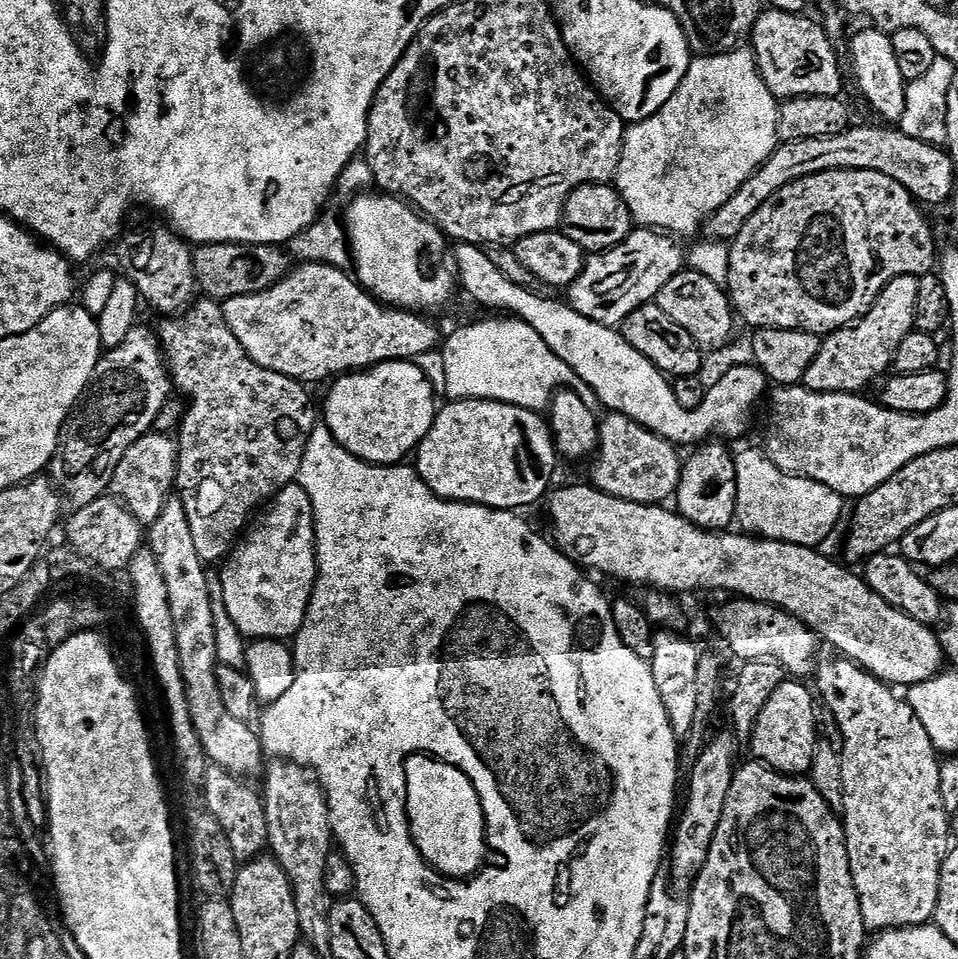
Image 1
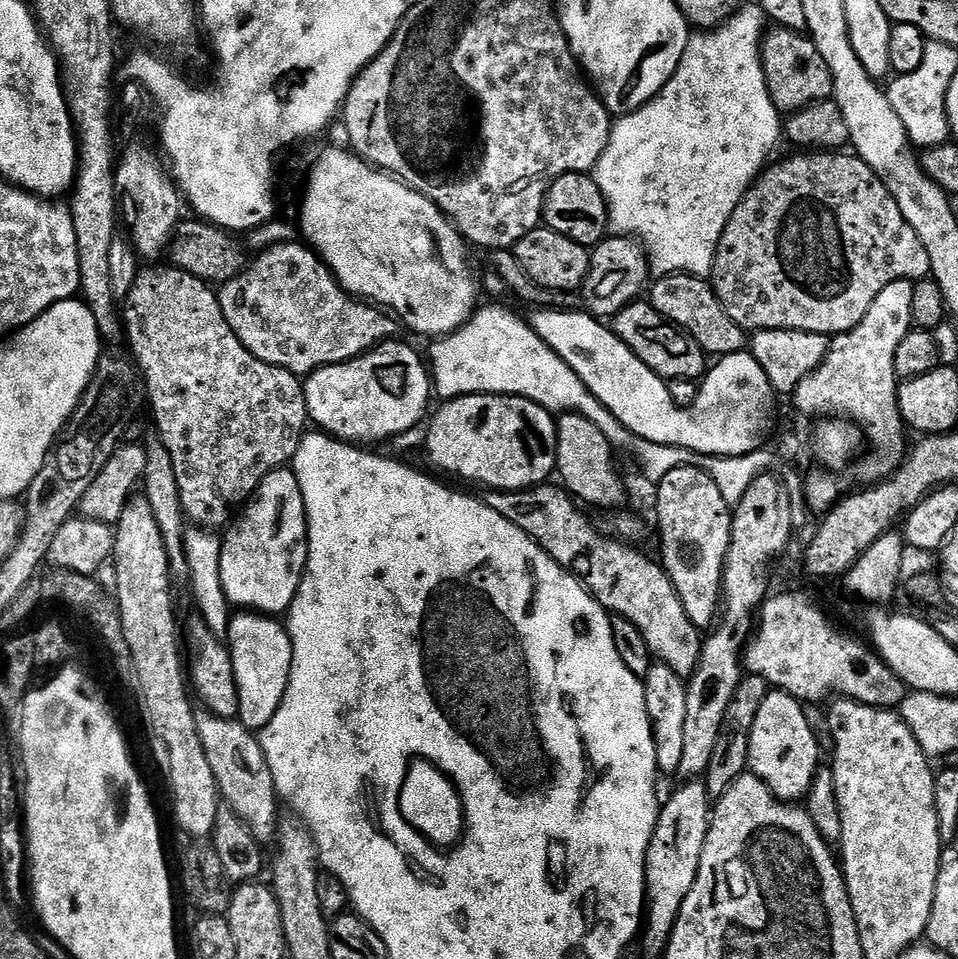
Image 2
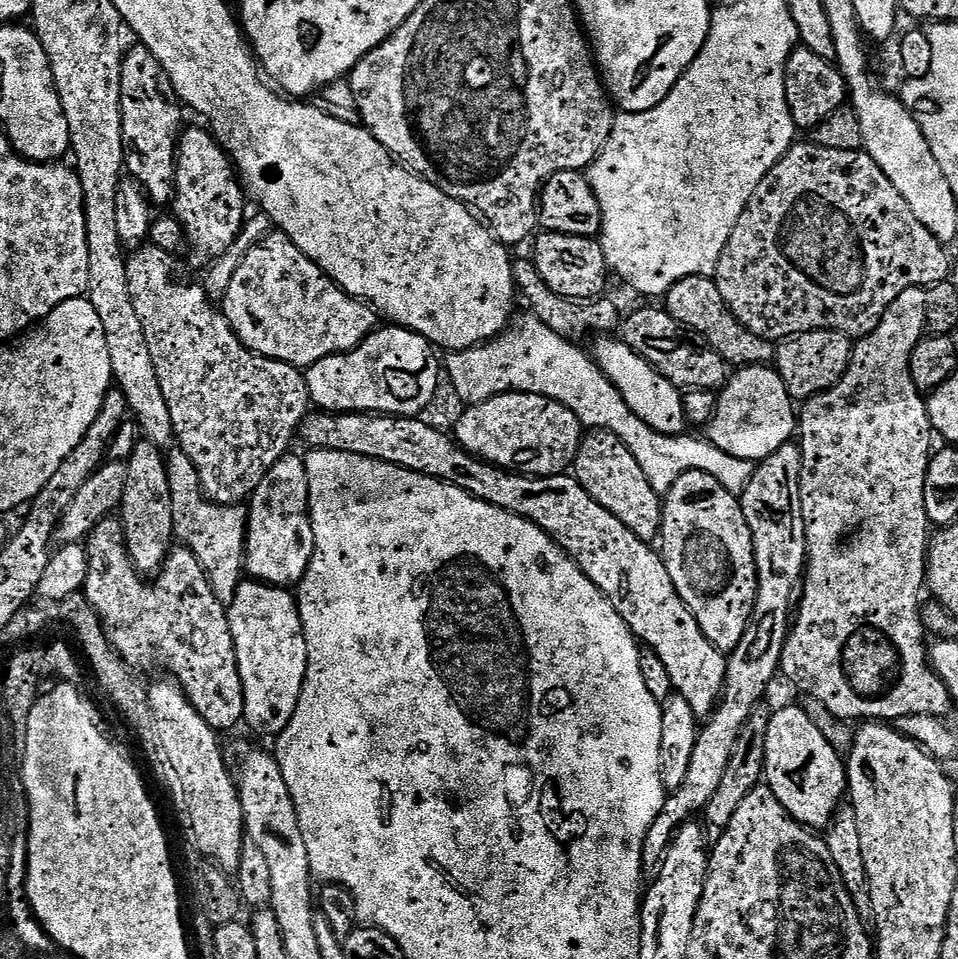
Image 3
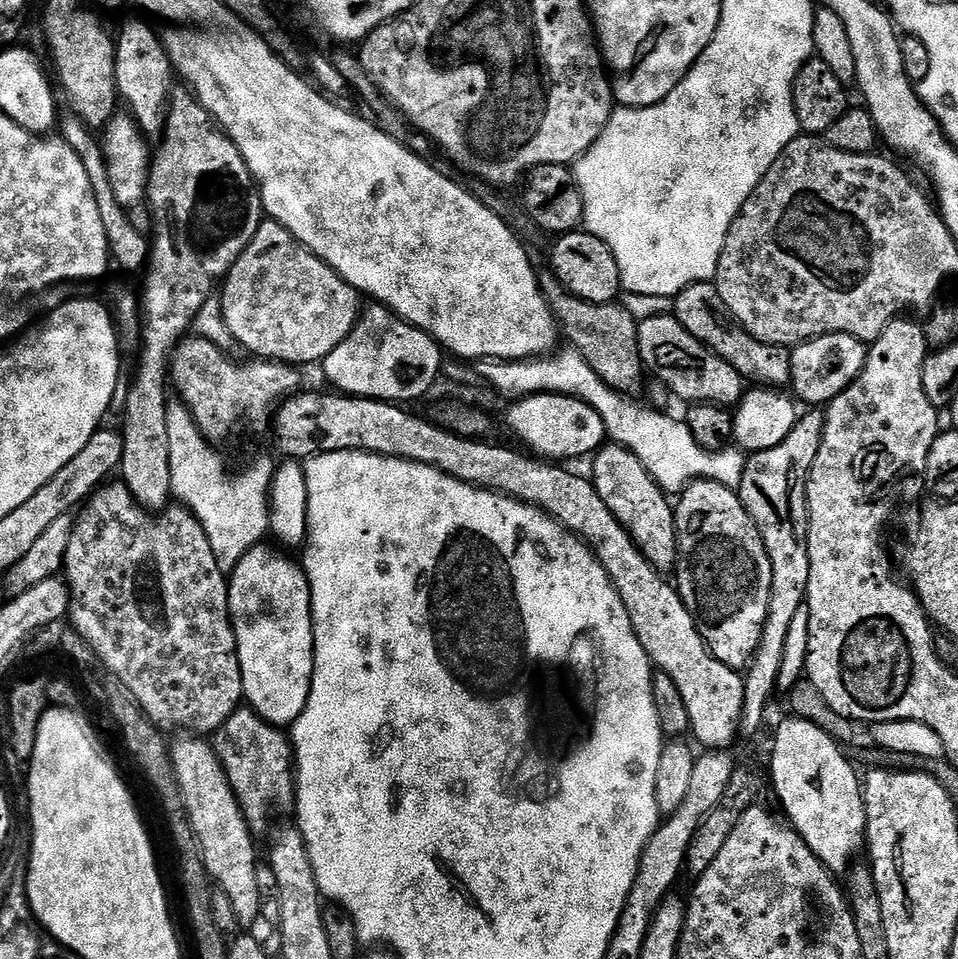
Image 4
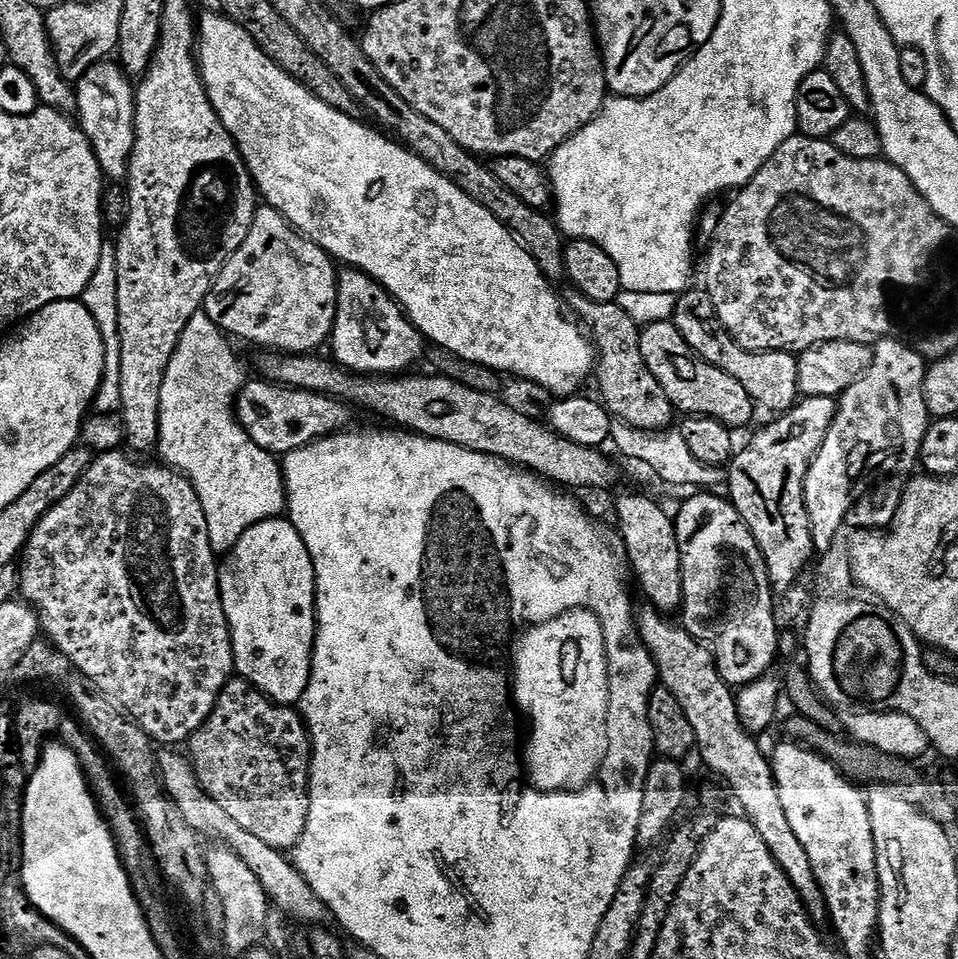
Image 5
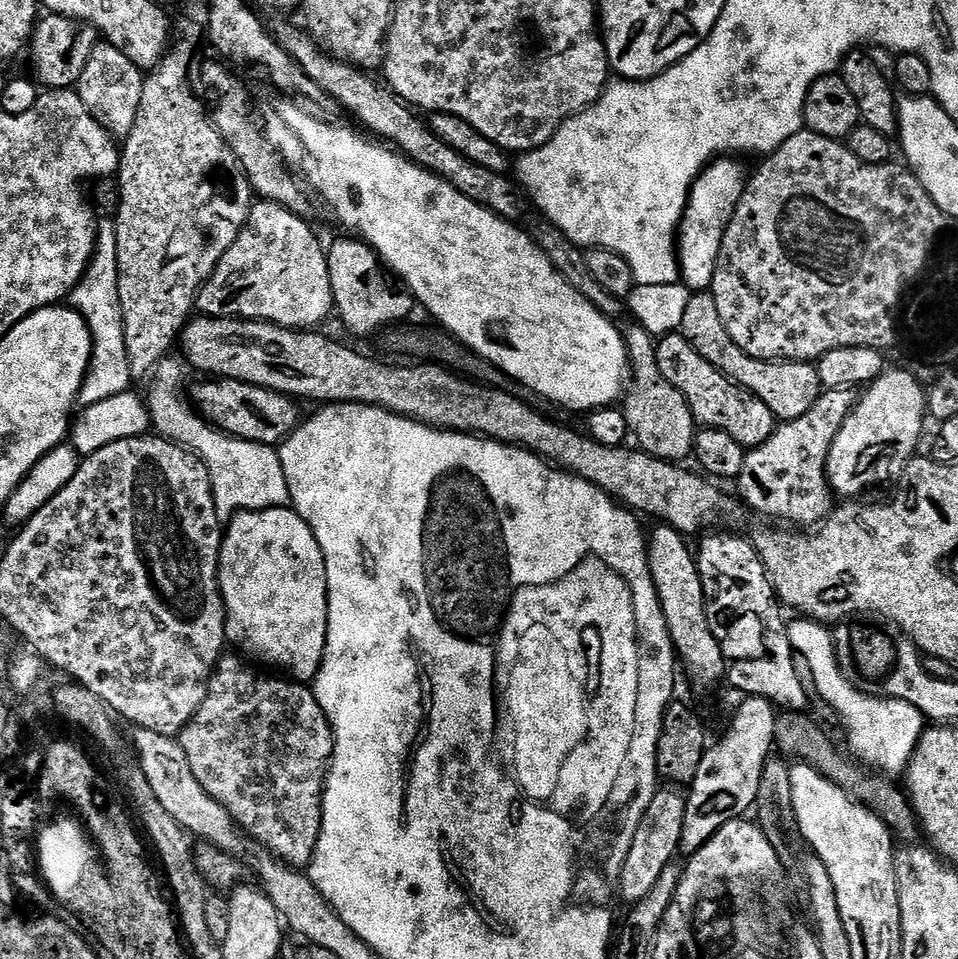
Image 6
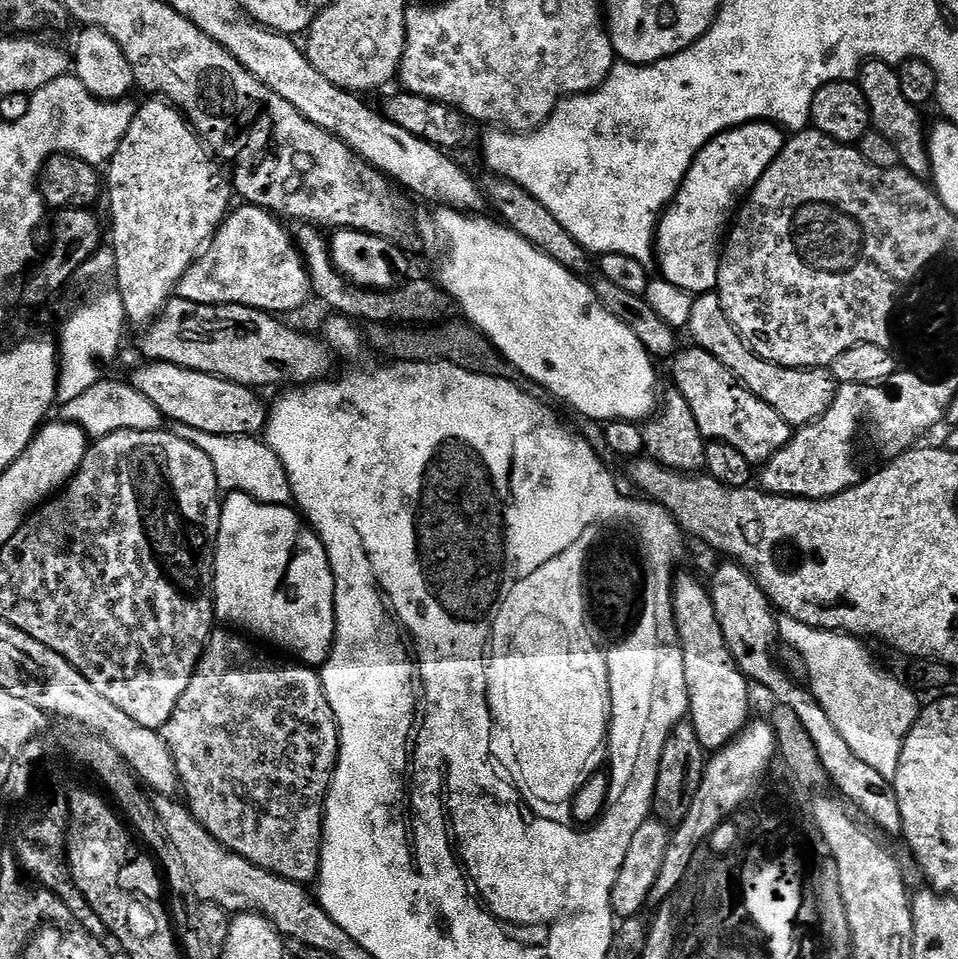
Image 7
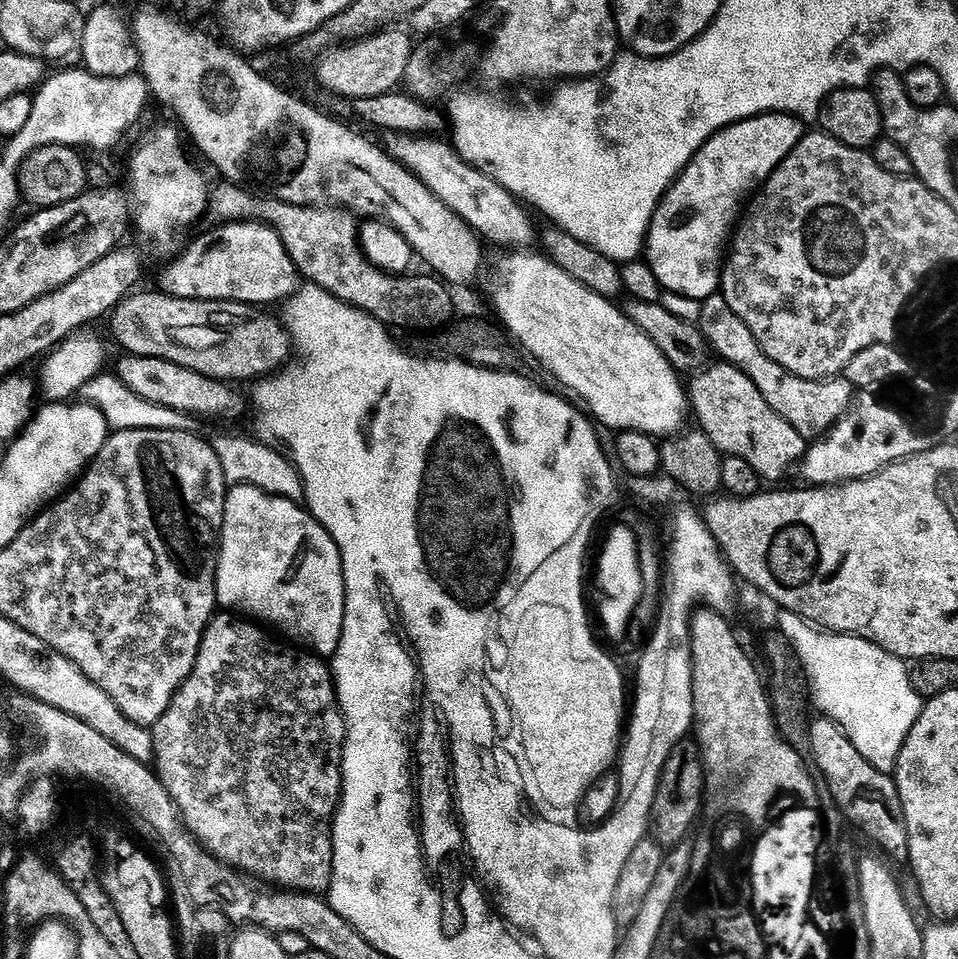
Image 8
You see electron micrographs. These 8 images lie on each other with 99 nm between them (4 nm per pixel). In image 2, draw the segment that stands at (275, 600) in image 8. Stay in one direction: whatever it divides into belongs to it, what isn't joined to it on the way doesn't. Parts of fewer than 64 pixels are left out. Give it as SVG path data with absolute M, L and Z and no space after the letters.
M240 610L231 617L226 647L232 653L236 685L240 695L239 721L249 730L265 728L278 714L292 677L292 636L279 619L251 610Z

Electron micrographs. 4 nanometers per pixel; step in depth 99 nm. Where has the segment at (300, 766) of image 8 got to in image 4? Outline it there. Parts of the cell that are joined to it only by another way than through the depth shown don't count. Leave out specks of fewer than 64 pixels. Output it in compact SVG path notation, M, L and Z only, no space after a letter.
M244 706L233 712L224 725L214 734L214 751L221 767L224 768L224 777L240 803L240 811L244 819L249 822L260 820L271 808L280 808L283 804L291 805L294 800L294 757L289 737L284 736L275 724L268 724L261 716L257 716L251 708Z

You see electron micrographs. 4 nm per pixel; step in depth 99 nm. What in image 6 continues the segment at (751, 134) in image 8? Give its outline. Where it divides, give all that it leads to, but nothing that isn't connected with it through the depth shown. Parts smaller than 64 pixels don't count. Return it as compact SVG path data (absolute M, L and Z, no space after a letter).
M717 158L701 172L692 183L688 205L680 219L678 229L678 259L683 283L692 290L711 289L714 266L718 262L718 250L722 250L722 238L730 218L744 193L746 172L736 158Z

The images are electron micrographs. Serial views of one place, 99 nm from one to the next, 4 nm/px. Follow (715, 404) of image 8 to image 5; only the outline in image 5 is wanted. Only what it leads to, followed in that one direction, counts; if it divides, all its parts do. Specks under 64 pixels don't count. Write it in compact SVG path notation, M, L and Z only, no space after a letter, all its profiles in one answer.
M660 321L647 330L641 331L642 358L646 358L646 366L650 366L650 374L658 378L662 390L670 398L672 407L685 417L709 416L722 422L727 428L739 430L752 420L752 415L758 412L750 394L735 378L730 378L718 366L710 366L678 334L675 324Z

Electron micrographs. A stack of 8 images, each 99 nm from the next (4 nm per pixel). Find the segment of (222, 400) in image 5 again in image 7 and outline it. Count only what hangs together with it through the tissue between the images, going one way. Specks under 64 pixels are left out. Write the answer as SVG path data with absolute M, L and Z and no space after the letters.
M181 424L175 425L174 431L178 438L198 446L198 450L202 450L202 454L214 462L214 474L218 474L221 493L245 492L247 496L253 496L264 504L288 506L293 503L292 487L286 470L274 450L263 439L251 436L215 436Z

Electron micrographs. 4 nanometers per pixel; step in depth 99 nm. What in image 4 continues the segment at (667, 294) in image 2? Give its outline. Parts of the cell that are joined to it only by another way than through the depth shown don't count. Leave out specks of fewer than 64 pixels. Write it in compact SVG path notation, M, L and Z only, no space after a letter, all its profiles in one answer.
M708 282L683 288L671 301L671 311L677 322L695 340L706 345L715 356L730 362L730 366L734 366L734 370L738 370L740 377L749 385L773 390L783 389L791 379L789 353L779 344L758 342L758 338L754 338L743 328L734 326L733 321L721 311L721 308L720 297L717 296L716 289Z

